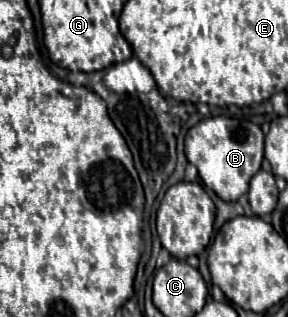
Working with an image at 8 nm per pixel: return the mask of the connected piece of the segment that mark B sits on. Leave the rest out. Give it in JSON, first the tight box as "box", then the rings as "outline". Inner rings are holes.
{"box":[186,117,264,201],"outline":[[[210,117],[196,123],[186,135],[186,157],[198,169],[204,187],[214,191],[222,201],[238,201],[248,191],[250,179],[260,171],[264,159],[264,133],[252,121],[240,121],[230,117]]]}

